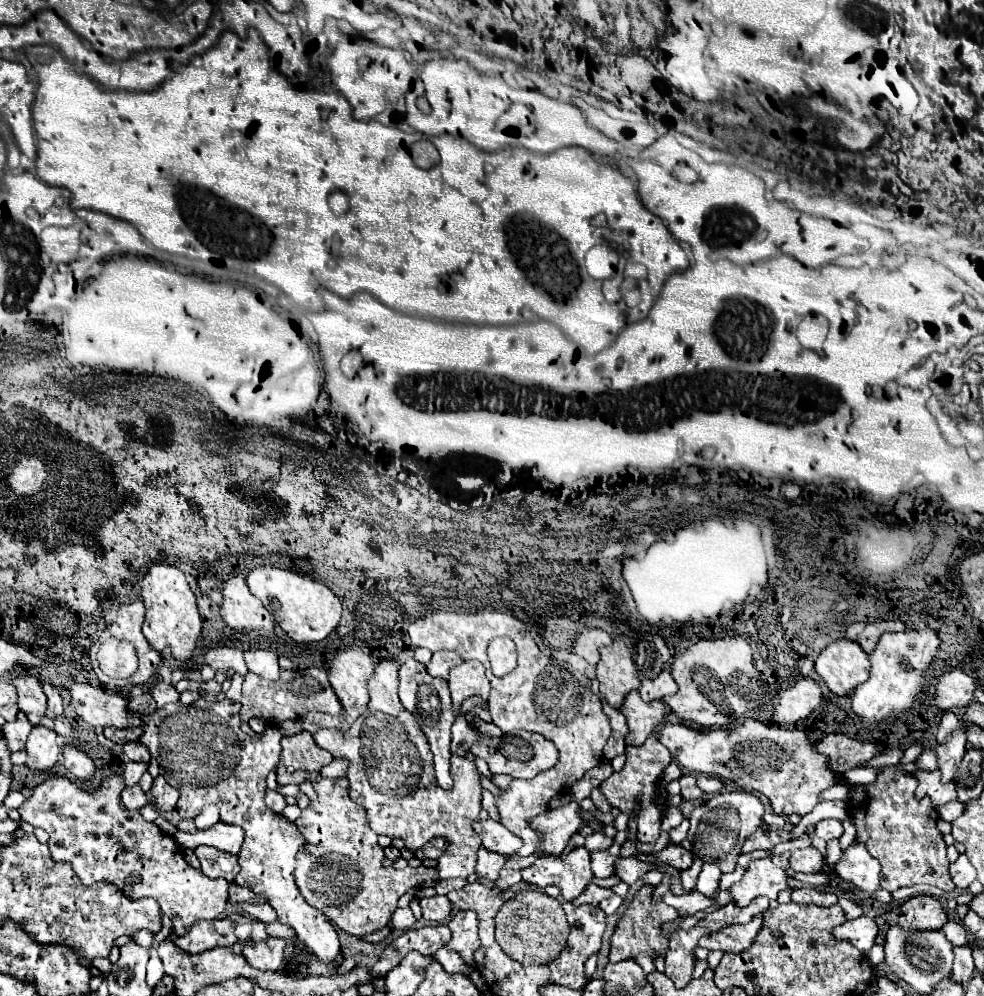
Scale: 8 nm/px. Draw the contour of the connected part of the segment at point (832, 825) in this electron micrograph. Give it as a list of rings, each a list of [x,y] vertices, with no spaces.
[[[821,820],[817,826],[815,826],[815,834],[823,840],[833,840],[833,838],[841,838],[843,834],[843,826],[839,820]]]

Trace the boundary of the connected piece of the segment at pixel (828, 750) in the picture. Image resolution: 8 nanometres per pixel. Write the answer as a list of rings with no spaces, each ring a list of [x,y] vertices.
[[[827,734],[815,744],[815,748],[823,756],[827,756],[829,768],[839,774],[855,768],[861,762],[867,762],[871,756],[877,754],[871,742],[859,742],[845,734]]]

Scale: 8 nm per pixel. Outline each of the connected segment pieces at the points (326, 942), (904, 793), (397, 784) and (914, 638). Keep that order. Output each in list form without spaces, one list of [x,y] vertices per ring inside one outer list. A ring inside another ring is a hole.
[[[233,676],[231,678],[231,688],[221,696],[221,700],[217,704],[209,704],[207,700],[201,698],[201,708],[197,708],[195,704],[167,704],[163,708],[159,708],[155,714],[145,716],[145,724],[143,724],[143,736],[141,736],[141,744],[151,752],[151,756],[159,762],[161,774],[165,776],[165,780],[179,790],[179,800],[177,800],[177,812],[181,818],[193,818],[201,806],[205,804],[215,804],[221,812],[221,820],[223,822],[233,822],[239,824],[245,830],[245,842],[243,848],[239,852],[239,866],[241,872],[235,878],[235,884],[245,886],[249,890],[253,890],[257,896],[265,898],[267,904],[277,912],[279,922],[289,924],[297,938],[323,962],[323,964],[333,964],[339,956],[339,938],[335,932],[335,926],[331,924],[331,920],[315,910],[313,906],[309,906],[305,902],[305,898],[301,896],[297,884],[295,884],[295,854],[301,850],[301,846],[305,844],[305,838],[301,836],[301,832],[297,832],[297,826],[293,822],[289,822],[287,818],[283,818],[277,812],[271,812],[265,802],[263,802],[263,794],[267,788],[267,774],[279,764],[279,756],[281,756],[281,732],[277,728],[267,728],[259,738],[251,738],[241,730],[241,722],[239,722],[239,708],[241,708],[241,684],[243,684],[243,676]]]
[[[893,766],[885,768],[873,784],[855,786],[849,800],[849,814],[857,828],[857,842],[863,842],[869,854],[881,862],[881,888],[885,888],[887,892],[893,892],[903,886],[913,886],[913,884],[931,884],[941,888],[943,892],[951,892],[955,884],[951,882],[951,876],[947,870],[949,860],[945,856],[945,842],[941,832],[937,830],[937,810],[933,808],[933,804],[929,808],[927,800],[921,800],[921,802],[915,800],[913,796],[915,788],[917,788],[917,780],[911,774],[901,772]]]
[[[381,658],[373,676],[367,680],[367,710],[349,730],[321,728],[317,732],[317,746],[329,750],[333,758],[349,760],[349,794],[367,810],[369,824],[377,834],[403,838],[409,850],[417,850],[431,838],[441,836],[449,842],[449,846],[437,860],[439,880],[467,878],[475,872],[477,850],[481,848],[481,838],[471,826],[479,820],[481,812],[481,774],[471,760],[453,754],[453,788],[443,790],[437,784],[427,736],[421,732],[417,720],[403,708],[397,688],[397,662],[393,658]]]
[[[925,626],[923,630],[907,630],[899,634],[885,634],[877,648],[869,654],[871,676],[867,682],[855,688],[853,712],[859,714],[865,722],[881,722],[887,716],[897,716],[913,706],[913,700],[923,690],[925,672],[935,658],[939,648],[939,636],[933,628]]]

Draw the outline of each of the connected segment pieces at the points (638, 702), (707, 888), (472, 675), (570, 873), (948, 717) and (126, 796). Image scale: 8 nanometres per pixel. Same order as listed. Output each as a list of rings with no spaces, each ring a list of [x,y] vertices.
[[[633,690],[629,692],[629,696],[625,696],[619,712],[627,718],[629,726],[625,744],[643,744],[655,732],[655,726],[663,724],[663,716],[667,710],[661,700],[643,702],[639,692]]]
[[[703,864],[703,870],[697,878],[695,890],[705,894],[705,896],[711,896],[719,884],[719,876],[721,876],[721,870],[717,864]]]
[[[477,660],[463,662],[449,672],[449,692],[453,700],[453,710],[461,708],[461,702],[473,694],[483,700],[489,698],[489,680],[485,676],[485,666]]]
[[[573,848],[569,854],[565,856],[541,856],[537,858],[529,868],[521,870],[521,876],[525,882],[529,884],[535,884],[535,886],[559,886],[561,888],[561,894],[567,902],[575,900],[583,890],[585,886],[591,882],[593,878],[593,872],[591,872],[591,860],[589,860],[589,852],[587,848]]]
[[[943,712],[941,722],[939,722],[939,730],[937,730],[937,742],[949,740],[951,732],[953,732],[955,728],[959,728],[959,726],[961,726],[961,720],[959,720],[953,712]]]
[[[131,786],[131,788],[125,788],[123,794],[121,794],[121,800],[123,800],[123,806],[127,810],[139,810],[143,808],[145,804],[149,804],[149,794],[141,790],[141,786]]]

